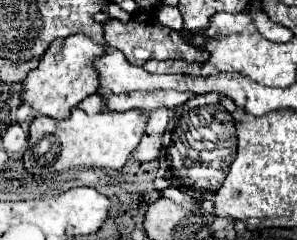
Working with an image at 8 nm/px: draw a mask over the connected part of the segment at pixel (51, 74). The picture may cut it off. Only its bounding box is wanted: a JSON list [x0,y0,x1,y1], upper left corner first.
[23,35,105,119]

